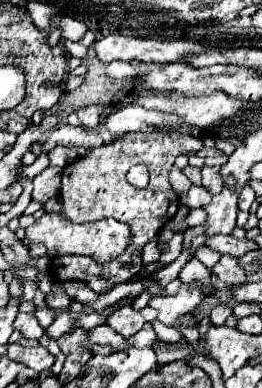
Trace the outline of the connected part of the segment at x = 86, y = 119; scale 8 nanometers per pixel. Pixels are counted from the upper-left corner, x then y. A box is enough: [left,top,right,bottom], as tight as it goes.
[68,104,104,128]

